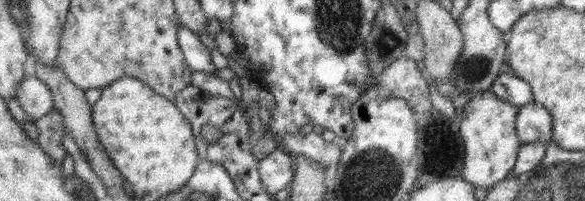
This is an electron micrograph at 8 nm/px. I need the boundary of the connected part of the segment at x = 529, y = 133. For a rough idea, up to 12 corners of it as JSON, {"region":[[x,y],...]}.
{"region":[[534,101],[520,107],[522,144],[553,144],[551,113]]}

